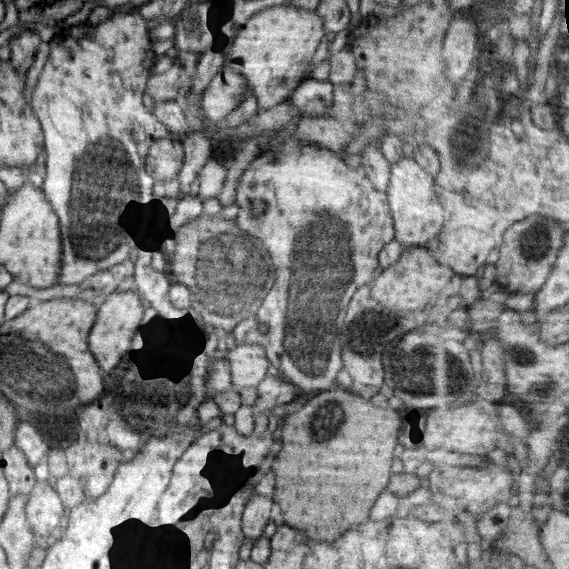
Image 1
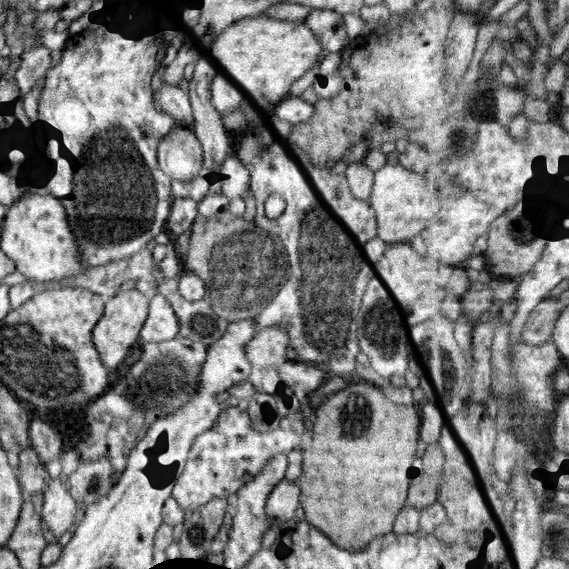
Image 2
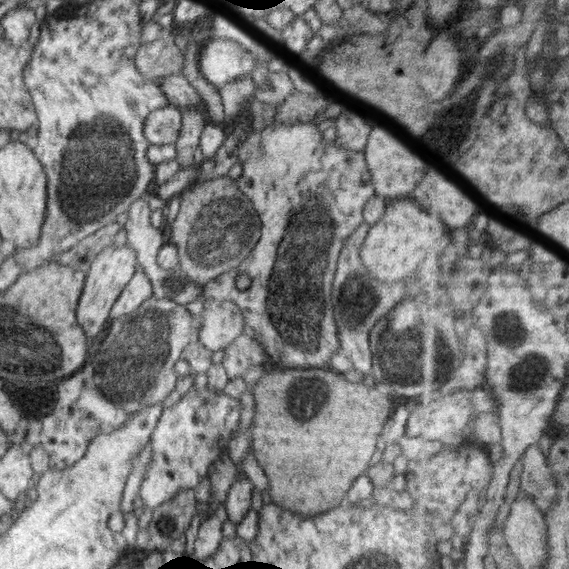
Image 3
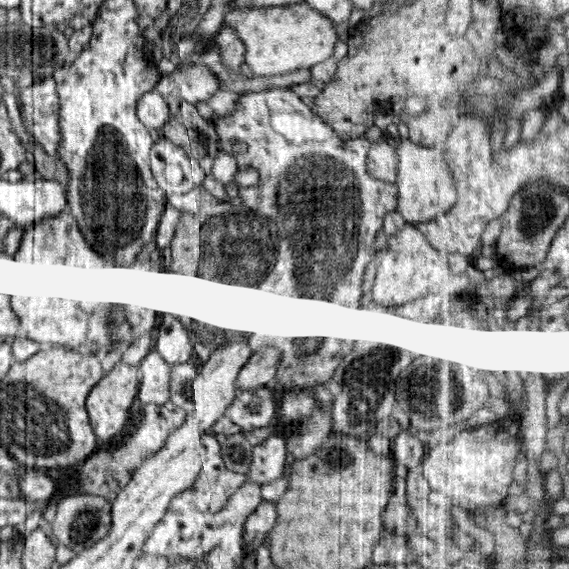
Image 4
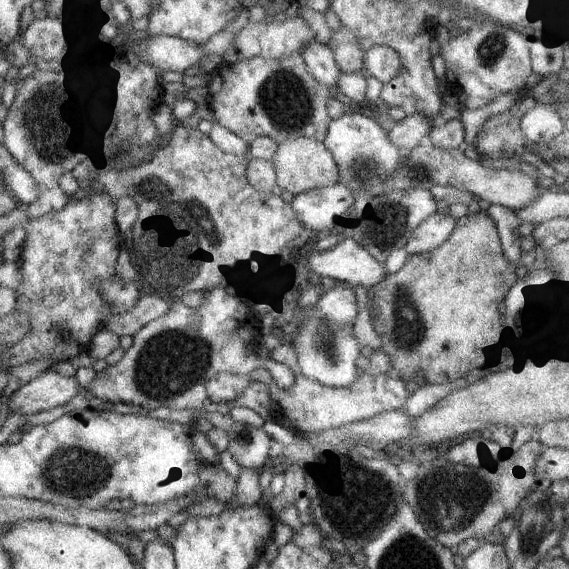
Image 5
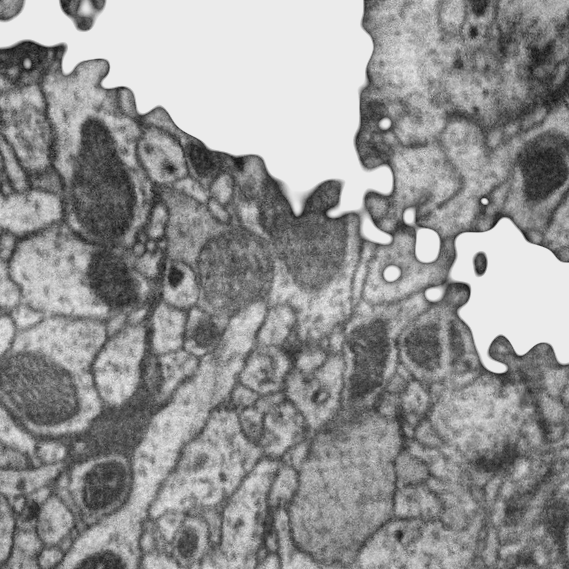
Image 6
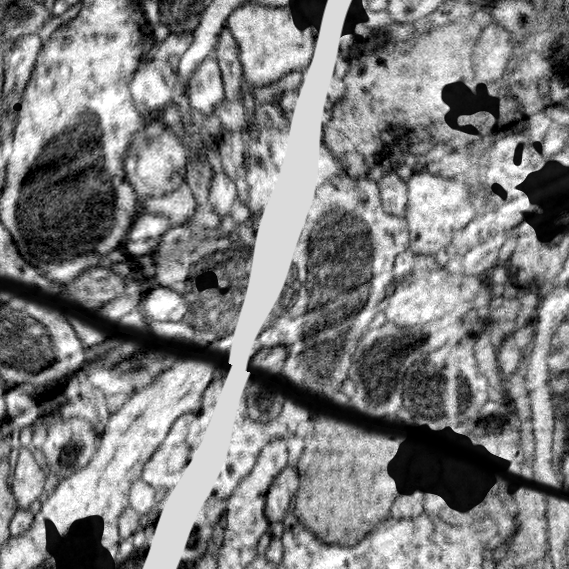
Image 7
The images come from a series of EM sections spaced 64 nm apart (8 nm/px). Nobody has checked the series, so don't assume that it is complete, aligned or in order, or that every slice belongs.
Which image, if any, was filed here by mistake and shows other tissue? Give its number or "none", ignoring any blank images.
5

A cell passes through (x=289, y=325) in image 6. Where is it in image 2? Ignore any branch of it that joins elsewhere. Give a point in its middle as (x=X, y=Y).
(x=265, y=351)

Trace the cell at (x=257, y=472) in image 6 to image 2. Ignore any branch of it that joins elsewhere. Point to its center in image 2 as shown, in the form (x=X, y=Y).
(x=246, y=506)

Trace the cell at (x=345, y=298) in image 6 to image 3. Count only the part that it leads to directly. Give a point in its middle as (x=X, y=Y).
(x=311, y=193)

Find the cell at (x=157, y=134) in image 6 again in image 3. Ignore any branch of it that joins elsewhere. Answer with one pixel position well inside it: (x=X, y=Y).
(x=163, y=126)

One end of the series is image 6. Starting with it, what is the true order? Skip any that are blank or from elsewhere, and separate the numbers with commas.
6, 4, 7, 2, 1, 3

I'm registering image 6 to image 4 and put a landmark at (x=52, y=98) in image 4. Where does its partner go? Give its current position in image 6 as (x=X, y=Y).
(x=32, y=98)

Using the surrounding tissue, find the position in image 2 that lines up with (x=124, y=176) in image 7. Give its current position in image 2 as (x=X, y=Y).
(x=159, y=165)

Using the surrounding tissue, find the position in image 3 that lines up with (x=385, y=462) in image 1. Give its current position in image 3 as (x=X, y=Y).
(x=368, y=446)

